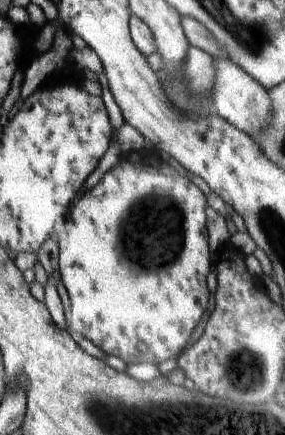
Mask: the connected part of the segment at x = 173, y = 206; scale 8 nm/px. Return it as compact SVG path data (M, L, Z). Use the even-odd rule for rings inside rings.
M147 150L121 156L119 162L108 170L93 188L81 191L71 208L68 209L54 236L58 240L59 274L63 278L61 282L69 292L71 312L75 314L75 318L79 318L85 324L85 330L87 330L85 338L89 338L103 352L119 356L127 364L137 364L137 362L159 364L164 360L169 360L169 358L177 358L187 345L197 337L208 313L205 312L210 295L209 288L207 288L207 274L209 274L209 268L213 264L209 257L205 208L207 208L206 195L191 180L183 174L179 174L171 166L167 166L165 162L163 162L163 166L157 166L157 156L147 152Z

